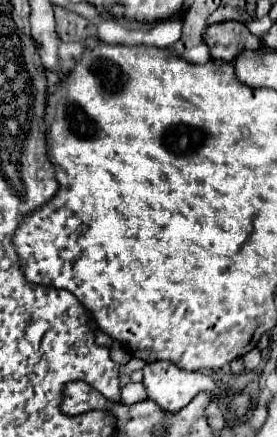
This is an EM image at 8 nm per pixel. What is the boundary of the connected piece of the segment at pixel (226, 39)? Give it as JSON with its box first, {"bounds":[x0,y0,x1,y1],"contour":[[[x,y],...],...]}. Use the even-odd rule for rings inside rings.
{"bounds":[203,22,261,62],"contour":[[[241,22],[211,24],[203,34],[203,42],[209,46],[211,58],[217,62],[233,62],[235,54],[261,48],[259,38],[255,38]]]}

